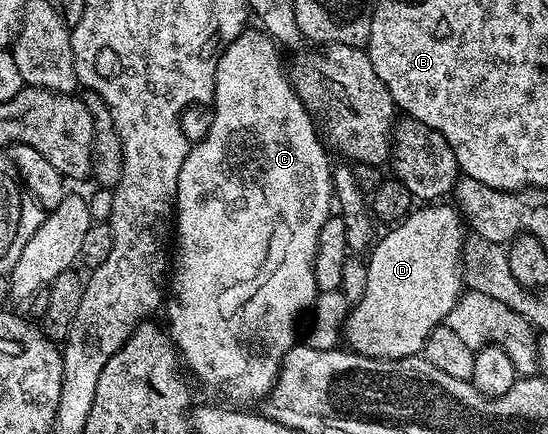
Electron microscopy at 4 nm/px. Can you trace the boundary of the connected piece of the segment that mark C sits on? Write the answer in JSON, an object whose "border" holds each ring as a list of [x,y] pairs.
{"border":[[[245,30],[220,53],[216,62],[216,91],[212,93],[210,101],[212,121],[208,124],[208,133],[197,144],[195,141],[189,147],[186,162],[182,162],[182,170],[178,174],[174,209],[174,244],[175,247],[176,244],[180,247],[180,253],[177,256],[175,253],[174,256],[174,279],[170,284],[170,292],[171,295],[172,292],[176,295],[176,304],[167,305],[167,308],[169,307],[167,327],[183,363],[184,360],[188,363],[189,370],[202,383],[225,384],[234,395],[241,396],[244,400],[259,401],[272,391],[286,354],[298,343],[296,327],[300,324],[300,315],[304,311],[305,315],[316,303],[318,289],[315,282],[315,256],[319,251],[319,235],[322,234],[322,228],[334,212],[334,193],[333,165],[328,164],[329,149],[318,131],[317,121],[292,89],[286,64],[280,61],[281,49],[276,41],[263,30],[255,31]]]}

